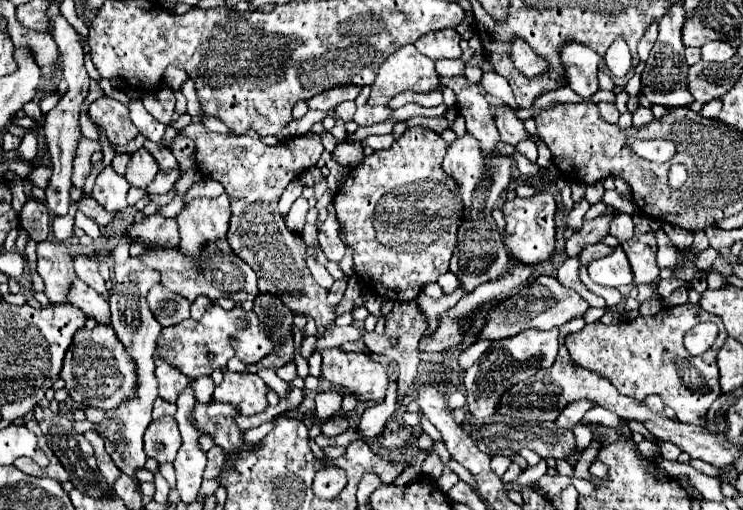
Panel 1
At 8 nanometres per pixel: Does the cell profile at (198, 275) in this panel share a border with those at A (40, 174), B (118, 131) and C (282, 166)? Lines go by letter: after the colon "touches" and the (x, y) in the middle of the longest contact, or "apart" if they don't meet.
A: apart
B: apart
C: touches (244, 262)

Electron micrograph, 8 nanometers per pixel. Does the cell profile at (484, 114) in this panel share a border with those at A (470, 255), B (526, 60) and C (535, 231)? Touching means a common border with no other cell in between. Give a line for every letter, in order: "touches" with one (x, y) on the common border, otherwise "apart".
A: touches (479, 146)
B: apart
C: apart

